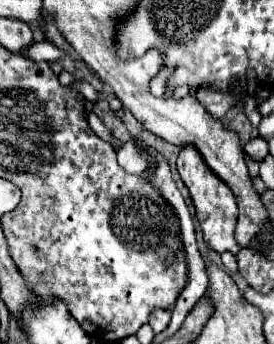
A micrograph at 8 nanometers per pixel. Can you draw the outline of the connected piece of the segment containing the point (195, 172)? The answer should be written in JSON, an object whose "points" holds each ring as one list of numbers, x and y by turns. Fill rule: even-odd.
{"points":[[186,145,180,149,178,155,178,173,184,181,184,185,190,191,194,209,196,209,196,219,200,221,200,229,204,235,204,241,208,245,208,249,216,251,216,253,224,253,230,251,232,255,238,255,238,251,242,249,236,239,234,239,234,227,236,227,236,215,238,215,238,207,236,207,236,199,230,191,230,187,220,181,204,163,204,159,200,157,200,153,192,147]]}

